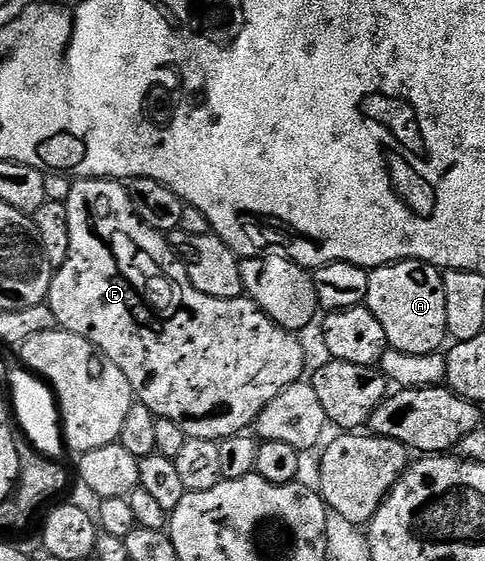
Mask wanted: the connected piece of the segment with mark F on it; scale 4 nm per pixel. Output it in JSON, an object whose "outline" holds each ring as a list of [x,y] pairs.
{"outline":[[[113,179],[74,181],[65,205],[68,209],[68,261],[64,261],[64,265],[57,267],[54,273],[48,300],[52,313],[56,313],[56,321],[61,330],[84,337],[103,357],[112,361],[112,365],[116,365],[116,369],[120,369],[124,377],[128,377],[128,385],[132,385],[135,400],[152,409],[155,417],[176,421],[176,425],[180,425],[180,429],[184,429],[184,433],[189,438],[221,441],[233,435],[241,435],[247,429],[253,428],[257,424],[258,414],[280,393],[284,393],[284,389],[288,389],[303,378],[306,351],[298,340],[301,338],[295,332],[286,331],[280,325],[273,323],[249,297],[221,299],[200,293],[200,289],[196,289],[192,281],[188,281],[188,273],[180,257],[170,247],[169,238],[163,232],[148,226],[136,213],[136,209],[132,209],[130,192],[121,182]]]}

